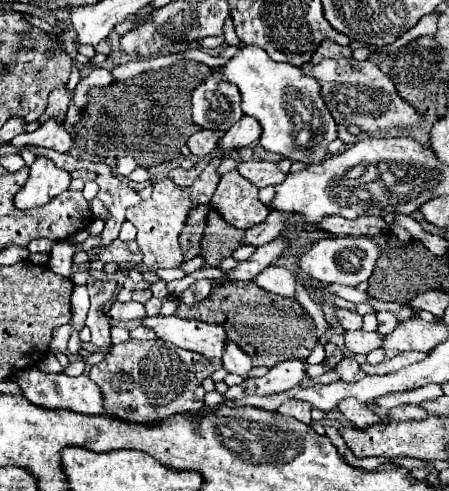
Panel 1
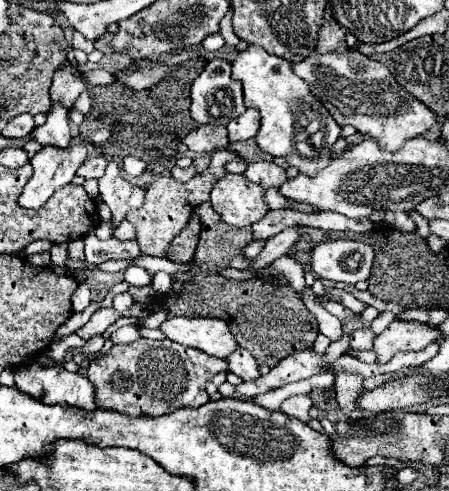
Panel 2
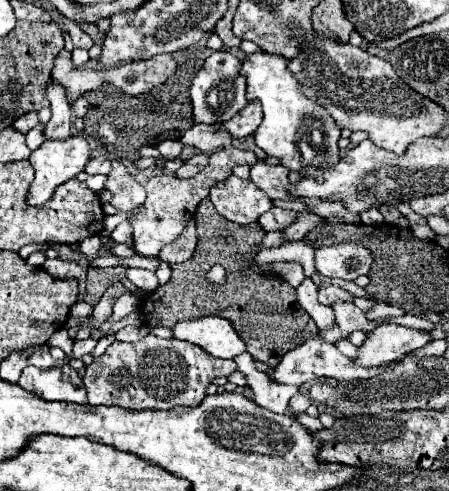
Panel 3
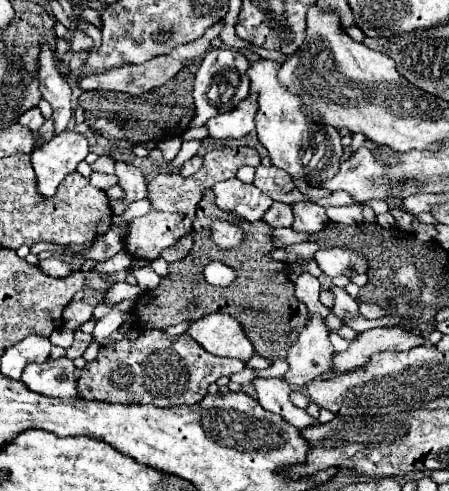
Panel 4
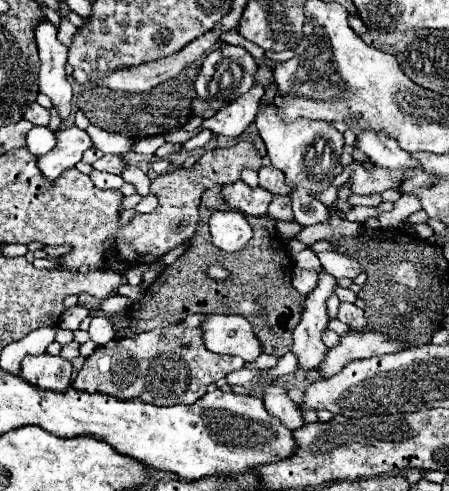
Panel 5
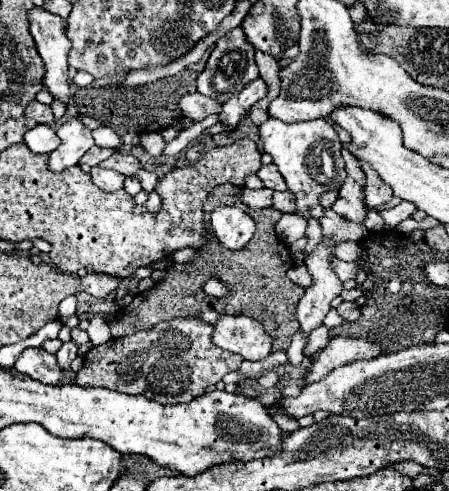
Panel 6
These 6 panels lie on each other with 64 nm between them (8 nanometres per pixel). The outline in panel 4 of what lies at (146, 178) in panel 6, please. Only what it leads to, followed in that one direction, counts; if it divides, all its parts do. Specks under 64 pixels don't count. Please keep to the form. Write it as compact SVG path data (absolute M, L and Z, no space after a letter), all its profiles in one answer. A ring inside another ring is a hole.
M116 162L116 176L120 180L120 186L126 190L126 196L124 196L126 202L146 198L148 188L146 188L146 178L140 168L126 162Z

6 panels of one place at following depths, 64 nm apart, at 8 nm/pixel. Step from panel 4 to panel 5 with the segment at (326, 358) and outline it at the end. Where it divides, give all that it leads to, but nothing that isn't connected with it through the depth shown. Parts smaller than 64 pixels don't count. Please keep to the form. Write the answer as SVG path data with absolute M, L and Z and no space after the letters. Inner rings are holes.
M320 268L318 286L302 302L302 318L294 330L294 346L292 346L300 362L300 370L296 372L298 380L304 380L304 372L316 370L318 364L324 360L328 348L320 342L320 334L322 330L326 330L328 322L326 300L336 292L336 288L338 280L324 268Z

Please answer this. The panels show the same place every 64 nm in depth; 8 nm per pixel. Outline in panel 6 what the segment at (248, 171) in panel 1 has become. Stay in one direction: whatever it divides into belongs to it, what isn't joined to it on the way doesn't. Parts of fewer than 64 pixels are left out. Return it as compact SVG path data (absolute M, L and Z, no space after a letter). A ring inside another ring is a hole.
M274 164L262 166L262 168L258 170L258 178L260 178L260 180L264 182L264 186L270 188L270 190L286 190L286 182L284 182L284 178L280 176L280 172L276 170Z

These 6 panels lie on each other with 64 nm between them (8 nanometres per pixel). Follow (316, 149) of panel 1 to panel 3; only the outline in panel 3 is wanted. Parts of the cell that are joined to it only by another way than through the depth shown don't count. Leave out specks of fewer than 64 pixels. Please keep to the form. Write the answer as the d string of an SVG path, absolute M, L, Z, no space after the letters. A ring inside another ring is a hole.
M256 52L250 54L248 60L242 62L240 74L246 76L248 88L246 98L260 100L264 120L258 126L254 138L256 144L268 154L280 160L280 164L294 172L304 172L304 168L334 168L336 162L340 162L340 148L338 138L340 130L336 124L332 124L332 118L322 112L322 108L314 106L302 92L298 80L286 70L288 60L284 56Z

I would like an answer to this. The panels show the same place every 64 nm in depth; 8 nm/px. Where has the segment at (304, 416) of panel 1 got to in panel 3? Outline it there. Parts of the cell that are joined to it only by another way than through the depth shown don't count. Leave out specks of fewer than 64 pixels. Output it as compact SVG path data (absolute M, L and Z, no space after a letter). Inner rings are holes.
M296 394L296 396L292 396L292 400L290 400L290 408L294 410L294 412L306 412L306 408L312 404L312 400L308 398L308 396L304 396L304 394Z

